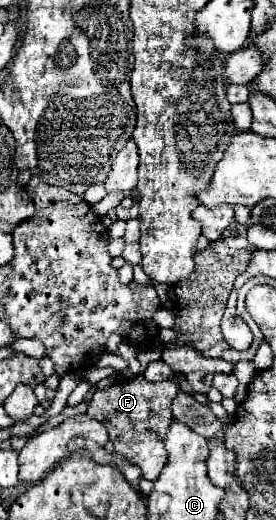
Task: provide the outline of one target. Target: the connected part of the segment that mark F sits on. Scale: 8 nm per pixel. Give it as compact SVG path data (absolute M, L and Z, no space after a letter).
M137 375L131 381L125 379L113 383L111 387L97 389L93 401L87 407L87 415L105 425L119 455L137 465L145 479L155 481L167 463L165 435L169 431L169 423L173 423L171 403L177 393L179 387L175 381L149 383L143 375Z

